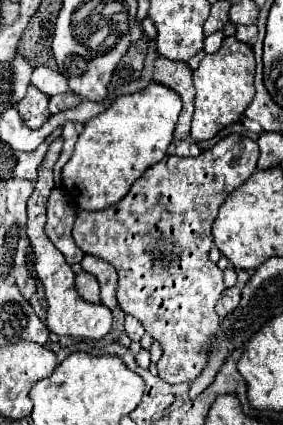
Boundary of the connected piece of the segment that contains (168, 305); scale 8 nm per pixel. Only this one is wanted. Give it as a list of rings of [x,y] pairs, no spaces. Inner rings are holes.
[[[232,133],[200,157],[166,155],[152,169],[144,171],[144,175],[132,185],[130,193],[116,205],[102,211],[78,211],[72,229],[76,245],[84,253],[96,255],[114,265],[118,271],[118,305],[124,313],[134,315],[144,329],[162,343],[164,353],[156,365],[158,375],[168,383],[194,381],[208,363],[208,351],[220,327],[214,305],[226,289],[222,283],[222,271],[208,259],[208,251],[214,243],[210,229],[224,199],[256,171],[256,161],[258,143],[250,137]]]

